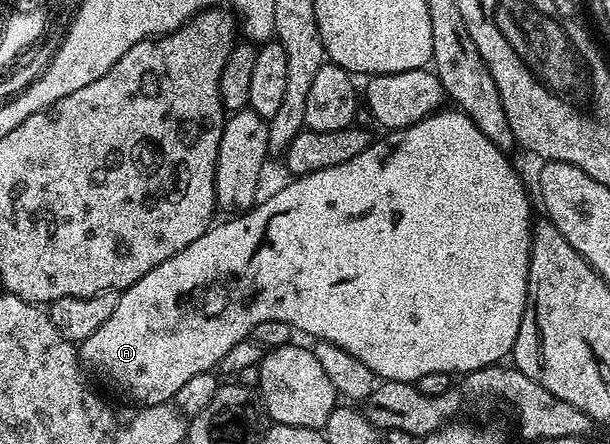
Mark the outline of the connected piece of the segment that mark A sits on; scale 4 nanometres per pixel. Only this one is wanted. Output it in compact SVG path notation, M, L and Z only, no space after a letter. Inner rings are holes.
M454 107L443 108L431 117L420 119L415 125L387 132L385 136L386 138L383 141L378 141L378 139L371 140L369 147L364 151L360 151L360 155L356 155L356 159L348 159L348 163L336 163L336 167L328 167L324 171L303 173L295 176L293 179L290 179L294 181L288 182L283 189L276 190L267 201L265 199L259 200L253 209L243 212L241 215L231 216L229 218L231 221L226 221L223 225L218 225L219 223L211 224L206 233L200 235L200 239L196 239L196 243L192 243L184 251L172 255L172 259L164 259L164 263L160 263L160 267L152 267L152 271L148 271L148 275L144 275L144 279L136 279L136 283L132 283L127 289L121 290L112 315L108 315L108 319L104 319L104 323L100 327L96 327L96 331L92 331L92 335L87 341L81 342L80 360L83 366L91 374L94 372L100 380L110 380L116 388L123 389L132 400L139 401L137 403L139 406L165 405L177 398L180 387L184 387L184 383L188 383L188 379L192 379L192 375L209 373L215 367L218 367L221 360L224 359L224 355L228 351L231 351L232 347L236 346L236 343L249 338L253 334L255 327L265 321L288 323L299 334L307 333L310 339L328 341L344 347L344 351L348 351L350 355L356 355L356 359L360 359L360 363L366 364L367 367L372 367L372 371L382 381L409 381L417 383L420 375L432 375L432 371L444 371L451 375L465 375L477 369L488 367L489 365L497 365L505 362L511 356L514 344L516 343L516 335L520 331L520 319L526 310L526 284L528 283L528 267L530 266L532 216L530 217L530 197L526 194L526 185L522 182L521 175L514 170L513 163L506 158L509 156L503 150L498 149L496 143L492 143L492 139L488 139L483 135L480 127L476 127L476 123L472 123L472 119L468 119L466 113Z

